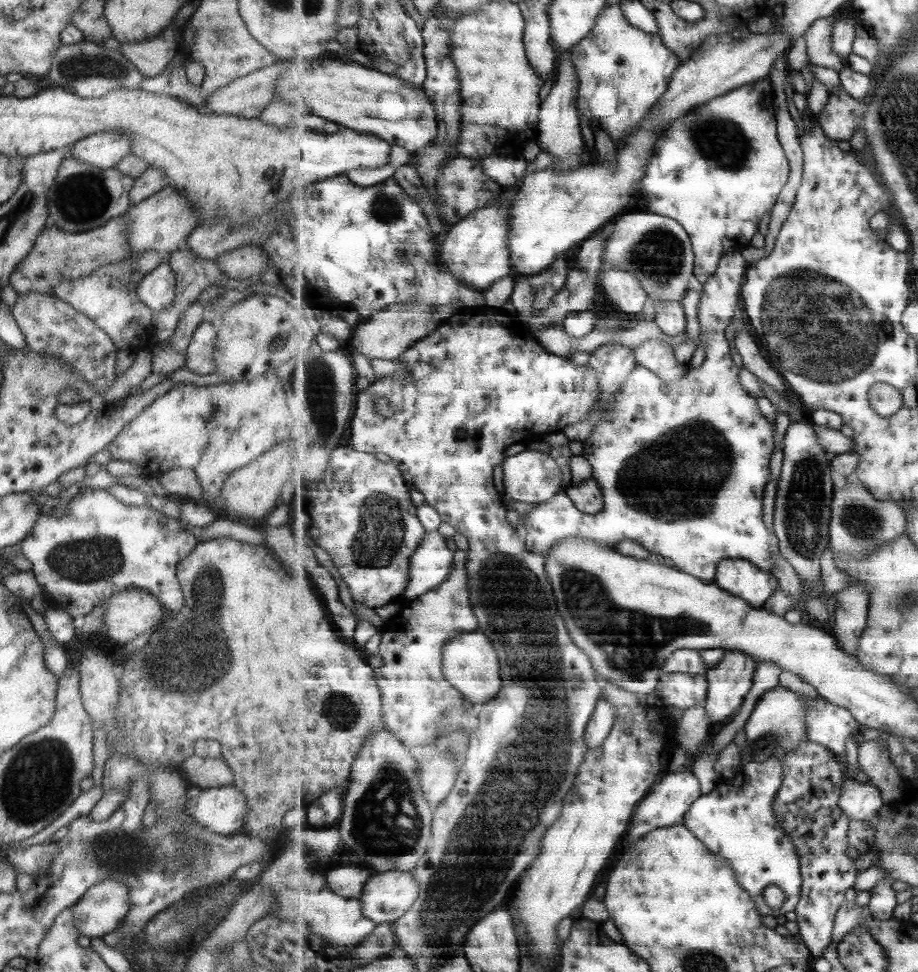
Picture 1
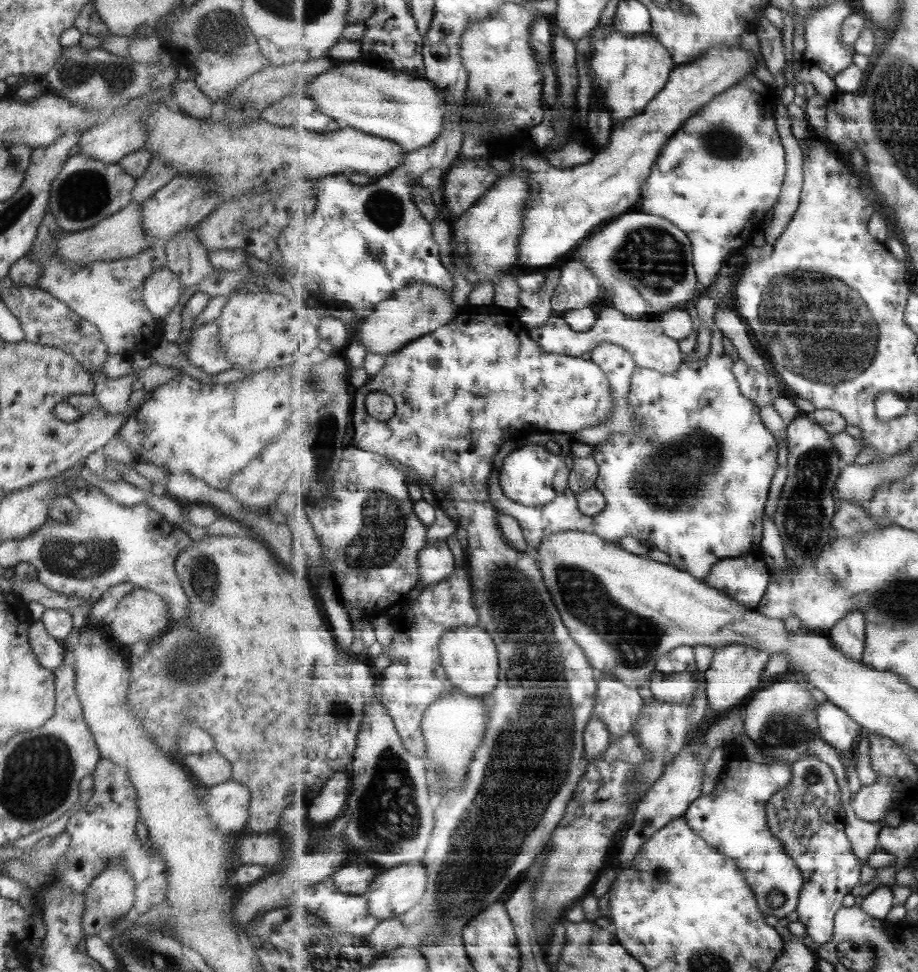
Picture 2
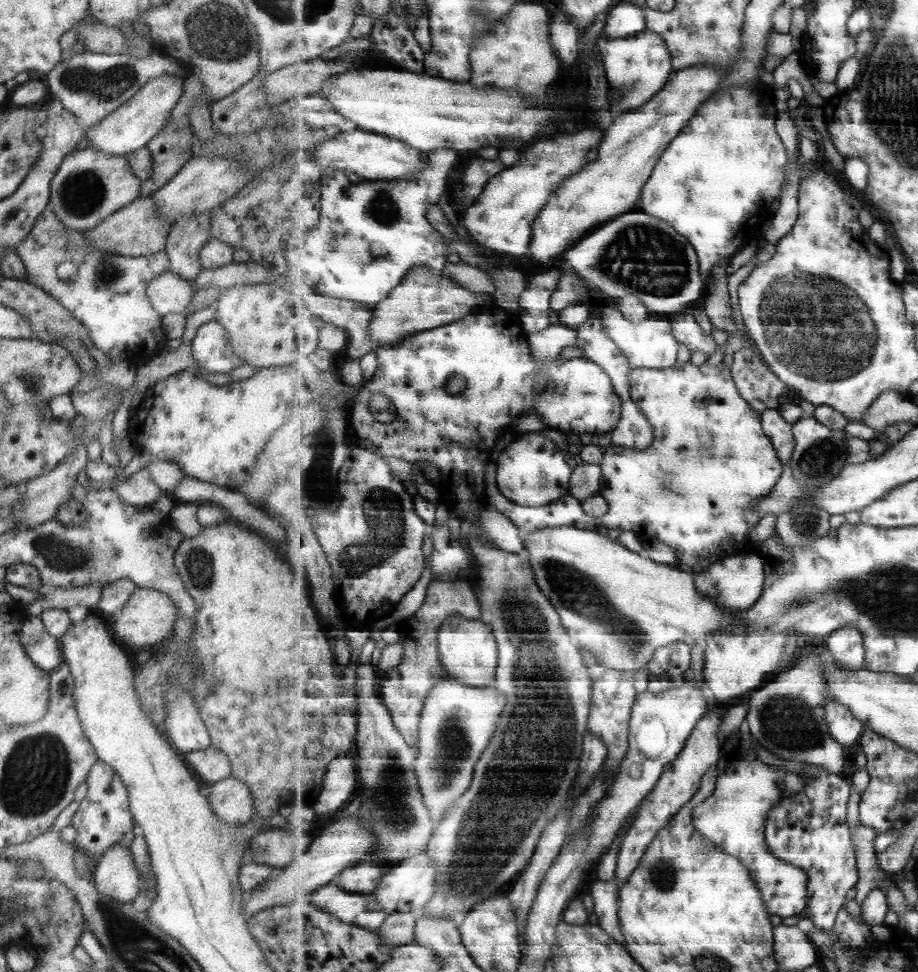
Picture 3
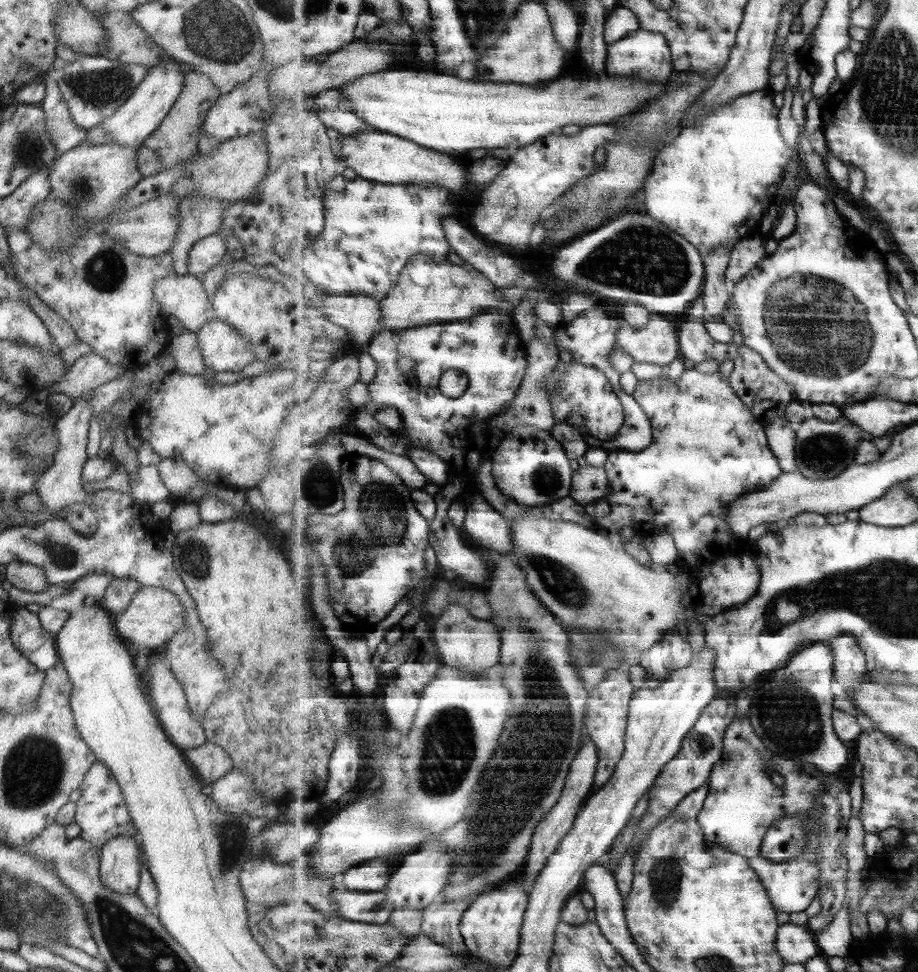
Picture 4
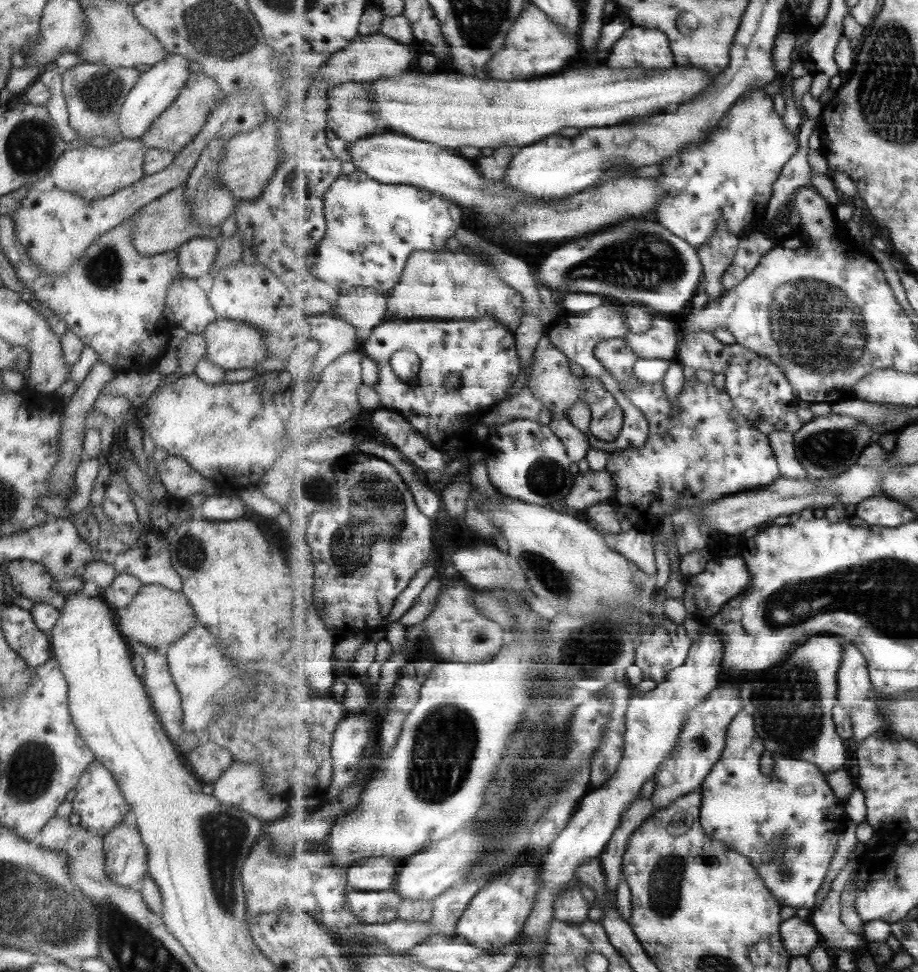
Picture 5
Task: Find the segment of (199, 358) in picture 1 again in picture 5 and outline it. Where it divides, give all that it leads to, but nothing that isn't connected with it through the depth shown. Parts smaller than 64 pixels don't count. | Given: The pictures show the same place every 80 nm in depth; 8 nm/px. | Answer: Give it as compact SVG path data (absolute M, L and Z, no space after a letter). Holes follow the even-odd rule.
M216 318L205 327L201 335L206 342L205 355L207 355L208 361L220 366L221 369L254 369L267 357L266 344L262 339L264 334L253 325L228 318Z

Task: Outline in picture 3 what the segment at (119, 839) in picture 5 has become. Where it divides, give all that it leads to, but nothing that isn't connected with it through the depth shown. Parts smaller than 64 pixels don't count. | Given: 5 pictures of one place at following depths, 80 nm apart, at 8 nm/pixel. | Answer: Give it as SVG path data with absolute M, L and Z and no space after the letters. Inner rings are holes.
M123 845L107 848L92 870L97 894L117 902L132 902L140 888L140 874L134 865L132 852Z

